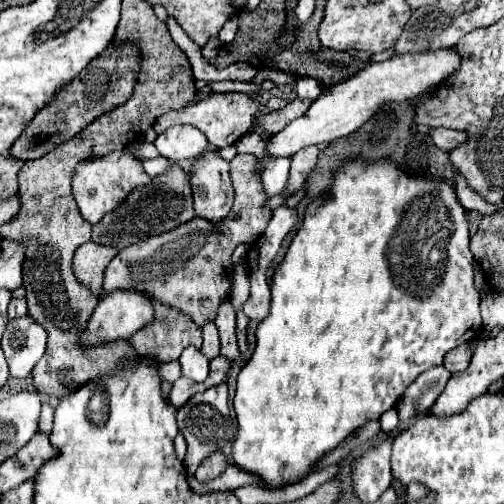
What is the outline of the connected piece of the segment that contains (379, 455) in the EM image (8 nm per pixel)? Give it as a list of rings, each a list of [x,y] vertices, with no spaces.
[[[392,437],[382,439],[352,463],[354,495],[362,503],[376,501],[392,483]]]

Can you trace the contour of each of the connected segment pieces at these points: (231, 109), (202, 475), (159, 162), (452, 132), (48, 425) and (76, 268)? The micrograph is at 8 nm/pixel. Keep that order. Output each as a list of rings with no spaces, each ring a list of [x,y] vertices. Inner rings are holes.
[[[228,91],[228,93],[212,93],[208,95],[206,99],[198,99],[194,103],[190,103],[188,107],[180,109],[180,111],[168,111],[164,113],[160,119],[158,119],[158,129],[154,125],[154,131],[158,133],[164,133],[168,127],[172,125],[194,125],[198,127],[206,137],[208,141],[212,143],[212,147],[228,147],[228,145],[234,145],[244,133],[250,131],[252,127],[252,119],[254,115],[260,111],[260,103],[246,95],[246,93],[238,93],[238,91]]]
[[[216,451],[214,455],[208,455],[208,457],[204,459],[204,463],[200,463],[200,467],[198,467],[198,471],[196,471],[196,479],[198,479],[198,481],[212,481],[212,479],[216,479],[218,475],[224,473],[226,465],[228,465],[228,463],[226,463],[224,453],[222,453],[222,451]]]
[[[156,157],[156,159],[146,159],[146,161],[142,161],[142,167],[148,171],[150,177],[164,173],[170,165],[172,165],[172,163],[170,163],[168,159],[164,159],[164,157]]]
[[[444,127],[430,129],[430,137],[434,139],[436,147],[440,147],[440,149],[444,149],[444,151],[452,151],[452,149],[456,149],[456,147],[460,147],[462,143],[468,141],[468,133],[456,131],[456,129],[444,129]]]
[[[42,403],[42,415],[40,415],[40,431],[50,433],[54,423],[54,407],[50,403]]]
[[[88,241],[76,249],[72,271],[80,283],[84,283],[94,295],[102,293],[102,281],[104,281],[104,269],[114,259],[118,251],[114,247],[96,245],[94,241]]]

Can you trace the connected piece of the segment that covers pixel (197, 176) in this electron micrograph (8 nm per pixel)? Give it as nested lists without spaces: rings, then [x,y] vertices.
[[[206,151],[196,159],[190,175],[196,215],[208,219],[214,225],[222,223],[234,203],[228,161],[224,161],[218,151]]]

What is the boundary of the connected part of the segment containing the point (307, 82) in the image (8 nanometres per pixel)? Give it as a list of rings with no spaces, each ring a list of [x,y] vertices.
[[[300,77],[296,81],[296,93],[300,99],[316,99],[320,95],[320,85],[312,77]]]

